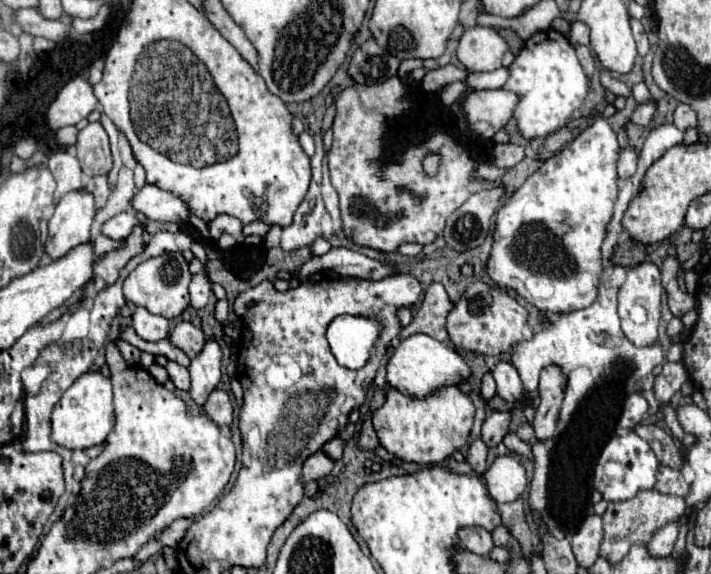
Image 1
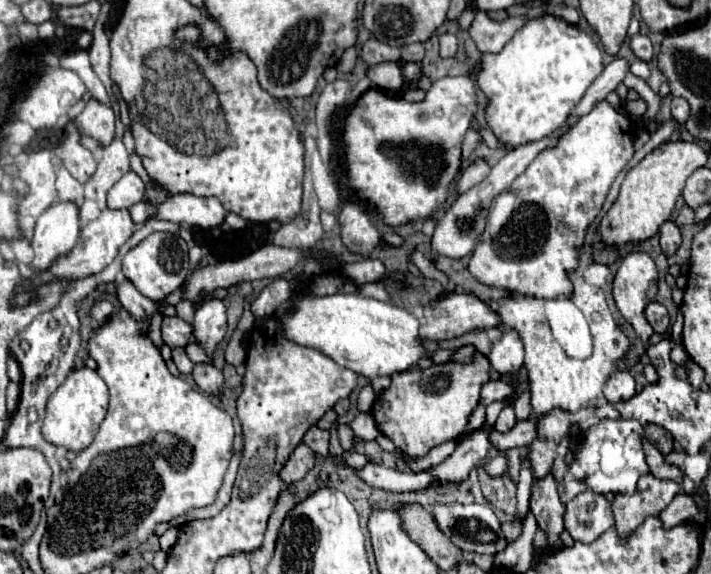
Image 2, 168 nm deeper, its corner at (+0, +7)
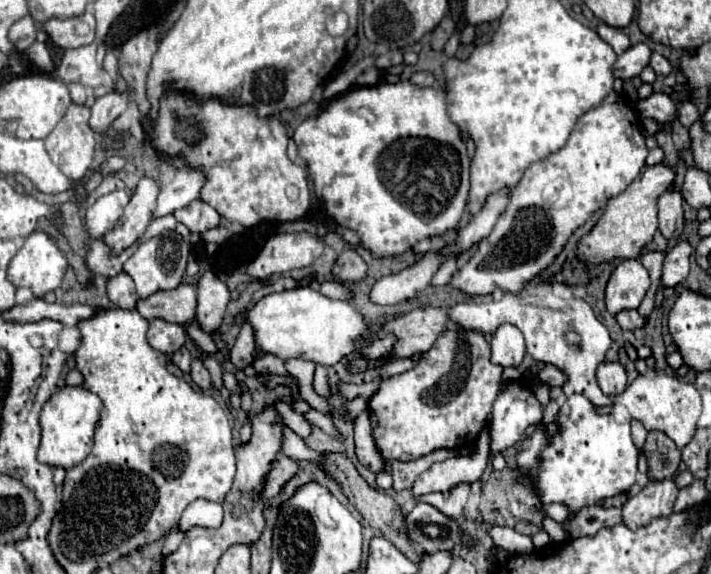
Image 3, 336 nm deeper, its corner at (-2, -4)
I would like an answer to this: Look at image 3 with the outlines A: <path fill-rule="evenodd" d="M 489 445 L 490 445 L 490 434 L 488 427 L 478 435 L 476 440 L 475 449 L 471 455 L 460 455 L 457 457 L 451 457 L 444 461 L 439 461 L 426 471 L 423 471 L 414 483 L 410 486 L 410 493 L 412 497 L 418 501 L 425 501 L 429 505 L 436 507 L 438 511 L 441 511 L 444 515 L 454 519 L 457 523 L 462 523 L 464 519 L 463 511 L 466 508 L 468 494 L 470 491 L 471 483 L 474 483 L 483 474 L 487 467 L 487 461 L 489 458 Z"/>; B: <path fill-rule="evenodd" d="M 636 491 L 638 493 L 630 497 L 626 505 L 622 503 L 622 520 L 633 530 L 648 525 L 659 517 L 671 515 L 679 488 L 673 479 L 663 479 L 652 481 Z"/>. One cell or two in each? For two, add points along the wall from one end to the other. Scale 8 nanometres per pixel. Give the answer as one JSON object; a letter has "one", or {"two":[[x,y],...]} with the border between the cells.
{"A":{"two":[[469,484],[461,483],[445,492],[428,492],[422,494],[418,499]]},"B":"one"}

